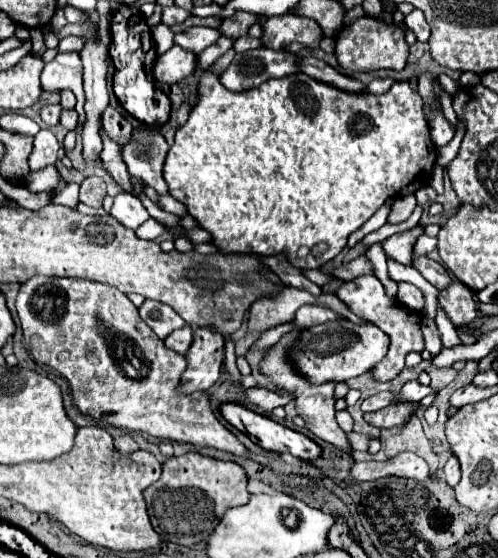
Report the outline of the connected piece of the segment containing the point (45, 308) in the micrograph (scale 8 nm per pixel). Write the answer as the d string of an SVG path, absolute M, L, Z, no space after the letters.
M37 275L25 281L17 295L17 313L23 327L23 341L41 365L59 371L71 385L71 393L79 411L97 423L151 435L159 441L181 441L203 447L215 447L237 457L247 457L247 447L217 419L209 391L181 393L181 375L187 369L185 355L165 347L153 331L143 323L139 309L125 293L105 283L87 279L49 279Z

